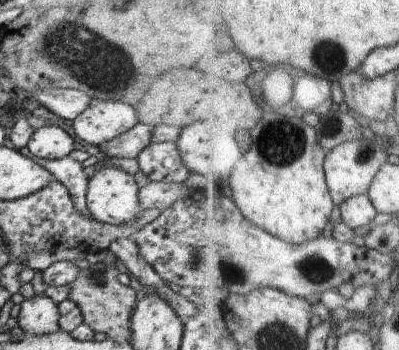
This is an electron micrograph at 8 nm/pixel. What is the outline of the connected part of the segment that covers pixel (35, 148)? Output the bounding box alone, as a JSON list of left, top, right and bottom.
[28,126,73,159]

